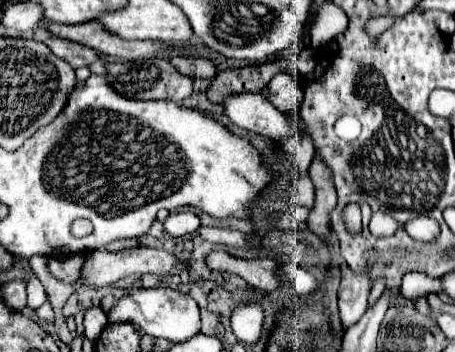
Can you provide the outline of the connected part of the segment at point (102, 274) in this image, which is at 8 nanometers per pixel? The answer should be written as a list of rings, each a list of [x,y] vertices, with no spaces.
[[[136,246],[136,248],[126,248],[126,250],[118,250],[118,252],[106,252],[106,250],[92,250],[86,254],[84,266],[80,268],[80,278],[78,284],[82,286],[90,286],[90,288],[102,288],[102,286],[110,286],[120,278],[126,276],[142,276],[142,274],[172,274],[176,266],[176,256],[172,256],[166,250],[158,250],[158,248],[150,248],[150,246]]]

